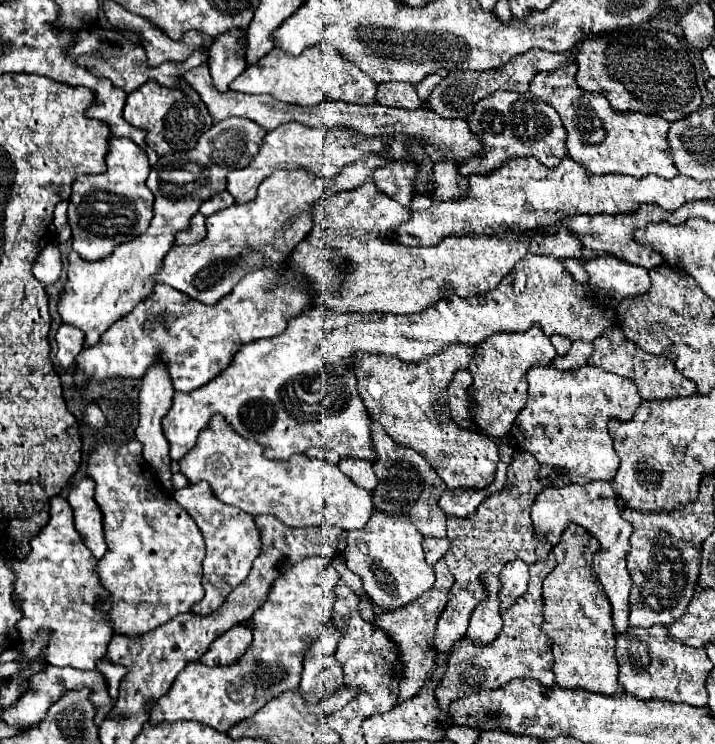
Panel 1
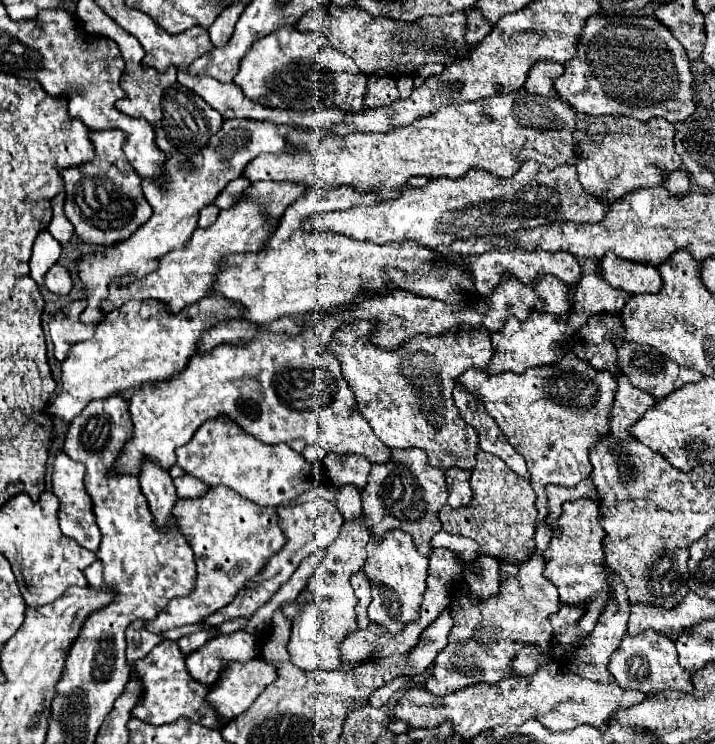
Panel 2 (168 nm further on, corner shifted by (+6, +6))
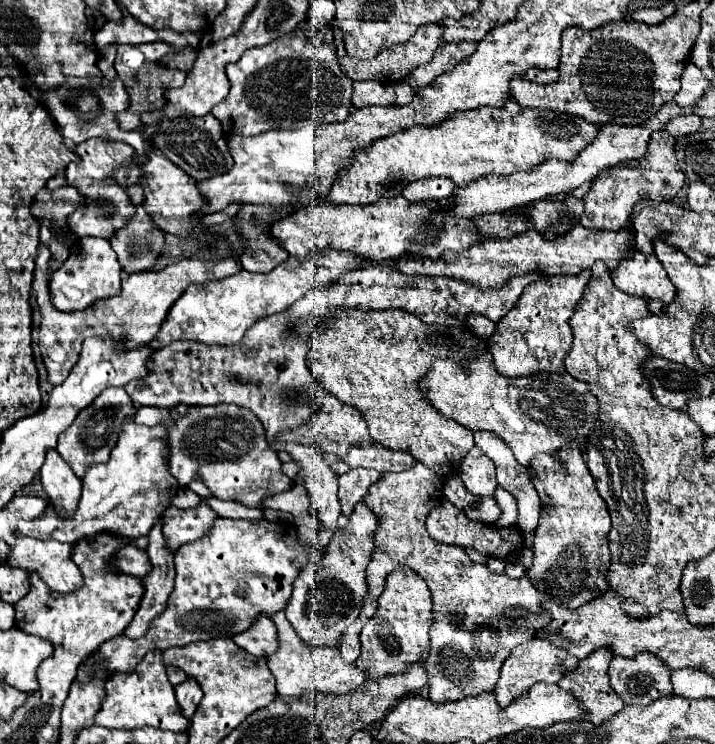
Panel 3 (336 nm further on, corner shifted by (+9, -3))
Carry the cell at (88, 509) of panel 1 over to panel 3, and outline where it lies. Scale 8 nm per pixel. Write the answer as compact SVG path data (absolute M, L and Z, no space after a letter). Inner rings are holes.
M55 449L47 451L39 477L43 489L55 505L55 511L59 511L63 519L71 517L71 511L75 511L81 497L81 479L75 477L71 467L59 457Z

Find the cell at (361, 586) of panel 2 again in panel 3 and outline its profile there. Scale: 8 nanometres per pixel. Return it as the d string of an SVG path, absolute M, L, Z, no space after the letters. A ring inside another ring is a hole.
M419 461L409 471L385 473L383 479L369 489L363 501L379 517L375 553L367 567L369 593L355 625L347 629L347 635L343 631L339 651L347 663L353 663L359 657L359 631L363 621L375 615L377 599L383 593L387 575L397 567L409 567L427 583L433 595L431 651L425 661L425 671L429 675L429 699L433 703L451 703L495 689L499 669L511 649L533 639L537 629L543 629L543 625L549 623L549 617L543 615L541 609L541 603L549 597L537 591L527 575L511 579L505 573L491 573L487 565L471 561L463 547L433 541L425 529L425 519L431 509L443 501L441 489L443 479ZM509 607L521 607L525 619L507 619L503 613Z

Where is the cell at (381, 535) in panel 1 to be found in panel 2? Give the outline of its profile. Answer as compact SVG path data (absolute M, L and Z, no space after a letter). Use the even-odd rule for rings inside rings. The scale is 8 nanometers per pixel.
M370 530L370 542L366 546L368 558L362 566L362 572L370 578L372 584L372 602L368 606L370 622L382 624L388 632L396 634L408 622L418 618L418 608L422 602L422 592L426 590L428 576L428 558L418 552L410 534L402 530L390 530L386 538L374 538Z

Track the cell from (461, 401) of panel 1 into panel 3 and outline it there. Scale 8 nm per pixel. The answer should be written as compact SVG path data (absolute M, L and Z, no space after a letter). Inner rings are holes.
M475 431L475 443L493 459L497 467L497 483L517 499L517 529L521 533L533 533L541 515L541 499L531 485L531 477L523 477L529 473L525 467L515 463L509 447L501 443L497 435L491 435L489 431Z

